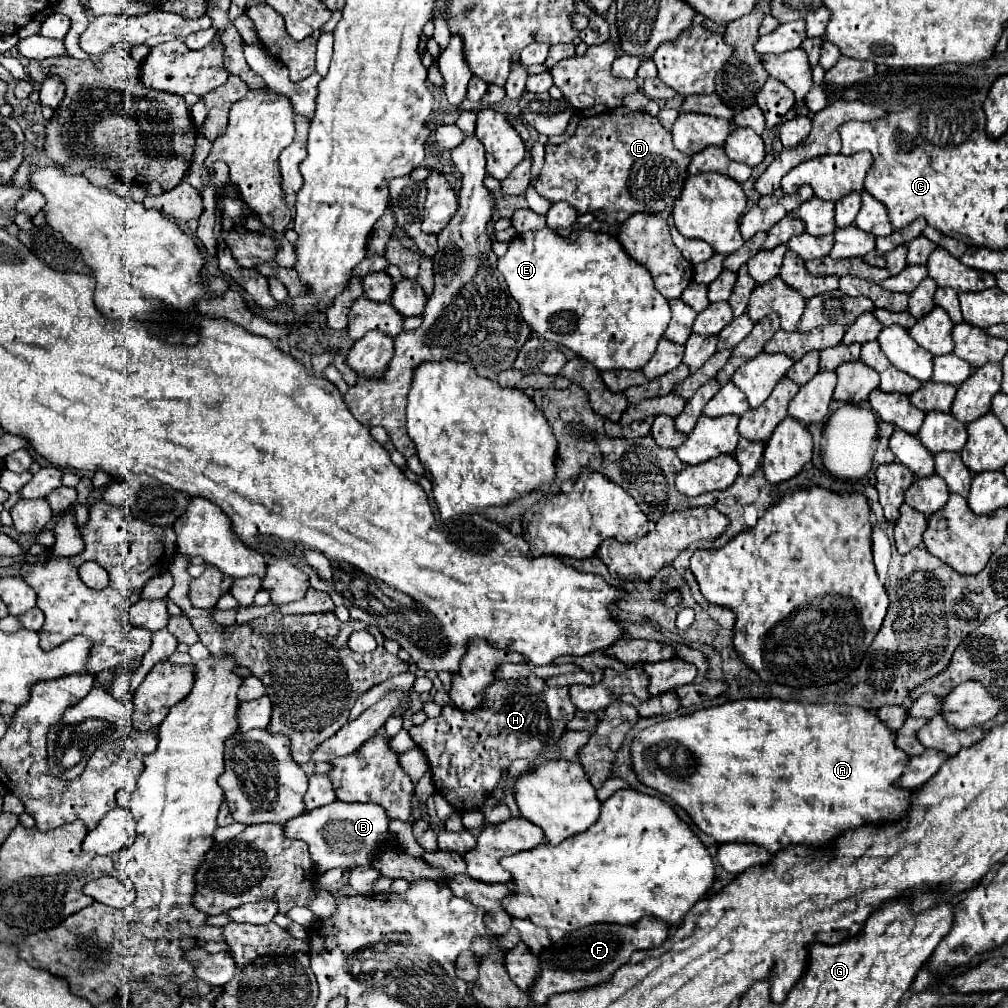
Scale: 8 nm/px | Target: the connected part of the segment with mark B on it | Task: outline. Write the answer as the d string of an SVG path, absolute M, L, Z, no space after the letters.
M335 801L311 809L297 819L287 821L285 835L291 839L301 839L309 845L313 865L319 873L329 869L353 869L357 865L371 865L371 859L381 849L389 833L389 817L377 803L343 803Z

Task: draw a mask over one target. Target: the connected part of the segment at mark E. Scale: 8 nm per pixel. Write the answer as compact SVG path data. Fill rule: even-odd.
M549 227L521 233L509 243L505 257L499 259L499 271L507 281L509 293L521 305L521 315L531 331L541 339L565 345L599 371L645 367L671 319L669 301L655 291L651 273L641 263L635 263L609 233L573 229L569 237L561 237Z

